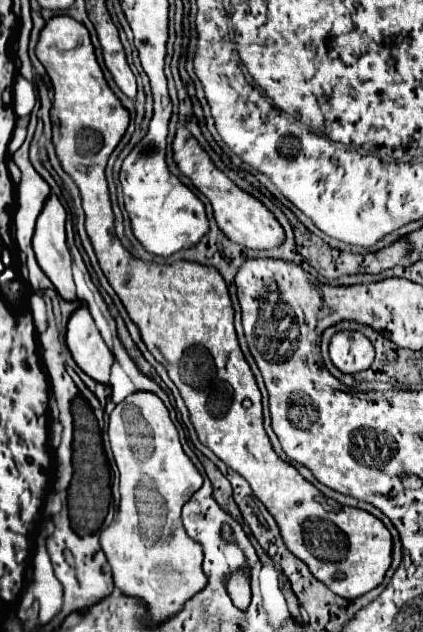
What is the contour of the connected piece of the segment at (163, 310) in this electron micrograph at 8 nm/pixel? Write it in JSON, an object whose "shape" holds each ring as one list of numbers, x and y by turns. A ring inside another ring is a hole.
{"shape":[[54,16,52,20,46,22,44,30,40,32,36,56,44,64,54,86,54,104,50,114,52,142,62,168,72,176,72,180,80,188,82,208,86,212,86,230,92,240,98,262,102,266,102,272,106,274,108,282,120,296,132,322,140,328,146,348,166,368,170,380,180,390,190,410,190,420,196,428,200,442,208,446,226,466,236,470,250,484,254,496,274,516,286,548,310,568,314,578,324,582,334,594,342,598,358,598,374,590,384,580,392,562,392,534,376,516,358,508,342,506,322,496,322,492,314,488,308,480,304,480,302,474,292,464,280,460,278,454,274,452,270,438,264,430,262,396,260,396,256,378,240,350,238,336,234,330,234,308,228,296,228,288,224,280,220,280,220,272,216,272,216,268,208,268,188,260,178,260,174,264,148,264,134,258,122,246,120,240,114,240,114,214,112,214,112,202,110,202,104,168,106,168,108,156,118,146,118,142,122,140,130,124,130,114,122,106,122,102,116,98,116,94,110,90,104,78,104,72,94,54,90,32,86,30,84,24,76,22,70,16],[244,400,250,400,252,406,244,408,242,406]]}

